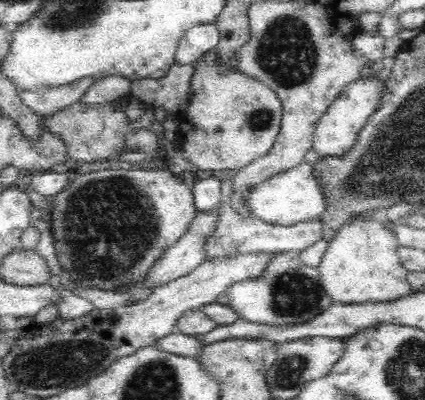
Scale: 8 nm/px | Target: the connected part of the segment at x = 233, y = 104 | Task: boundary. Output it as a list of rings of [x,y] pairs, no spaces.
[[[213,51],[195,62],[193,82],[193,98],[189,110],[180,116],[178,130],[183,156],[192,167],[203,171],[226,171],[231,173],[252,164],[257,158],[266,156],[273,150],[277,137],[283,128],[284,109],[281,98],[267,84],[255,76],[247,76],[238,67],[227,68],[213,63]]]

